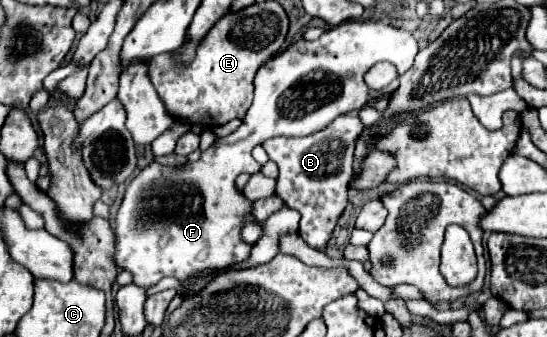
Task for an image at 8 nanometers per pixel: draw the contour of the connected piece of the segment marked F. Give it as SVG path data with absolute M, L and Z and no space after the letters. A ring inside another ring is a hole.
M349 20L349 22L343 22L343 24L339 24L339 26L335 26L335 28L327 30L327 32L323 32L317 40L299 38L299 40L293 42L289 48L285 48L283 52L279 52L277 56L273 56L271 60L267 60L267 64L263 64L263 66L259 68L257 76L255 76L255 98L253 98L253 104L251 104L247 116L243 118L243 124L241 124L235 132L231 132L231 134L225 136L225 138L217 138L217 140L213 142L213 146L209 146L209 148L201 154L201 158L199 158L197 162L187 162L187 164L183 164L183 166L161 166L161 164L155 164L155 162L153 162L153 164L145 166L145 168L127 184L123 202L121 202L121 206L119 206L119 210L117 210L117 216L115 216L115 256L113 256L115 266L117 266L119 270L131 272L133 282L139 284L139 288L151 288L153 284L157 284L157 282L159 282L161 278L165 278L165 276L173 276L173 278L177 278L177 280L185 280L185 278L189 278L189 274L193 274L193 272L197 272L197 270L205 270L205 268L225 268L225 266L243 262L243 260L249 256L251 246L241 240L239 230L241 230L241 226L243 226L243 216L245 216L247 212L251 212L251 200L247 200L245 196L241 196L241 194L235 190L235 178L237 178L239 174L243 174L243 172L255 174L255 172L261 170L261 164L251 156L253 146L257 146L257 144L261 144L261 142L265 142L267 138L273 138L273 136L307 136L307 134L313 134L313 132L325 128L333 118L363 108L365 104L369 104L371 98L377 98L379 94L385 94L385 90L387 90L387 92L395 90L395 88L399 86L399 76L411 68L413 58L417 56L417 50L419 50L419 48L417 48L417 40L415 40L409 32L405 32L405 30L387 26L387 24L383 24L383 22L357 22L357 20ZM381 60L387 60L387 62L391 62L391 64L397 68L397 78L395 78L385 90L379 92L379 90L369 88L369 86L365 84L363 76L365 76L365 72L367 72L373 64L377 64L377 62L381 62Z

